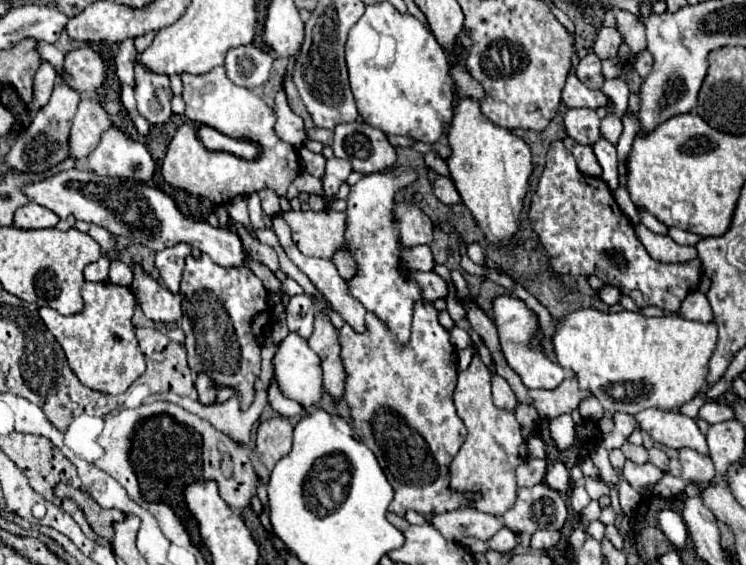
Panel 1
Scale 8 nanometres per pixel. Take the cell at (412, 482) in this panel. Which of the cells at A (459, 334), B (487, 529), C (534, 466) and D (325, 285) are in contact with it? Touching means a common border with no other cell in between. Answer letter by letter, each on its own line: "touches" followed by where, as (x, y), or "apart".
A: touches (451, 341)
B: touches (446, 511)
C: apart
D: touches (354, 329)

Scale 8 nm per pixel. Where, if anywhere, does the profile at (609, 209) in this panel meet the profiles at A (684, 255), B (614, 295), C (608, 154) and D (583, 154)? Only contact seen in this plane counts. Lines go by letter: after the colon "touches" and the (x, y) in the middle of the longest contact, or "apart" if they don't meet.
A: touches (655, 258)
B: touches (614, 287)
C: touches (606, 184)
D: touches (576, 162)

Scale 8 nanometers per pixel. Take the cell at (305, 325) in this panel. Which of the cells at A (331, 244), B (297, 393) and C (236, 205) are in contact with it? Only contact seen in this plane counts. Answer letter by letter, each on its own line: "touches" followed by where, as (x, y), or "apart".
A: apart
B: touches (299, 335)
C: apart

